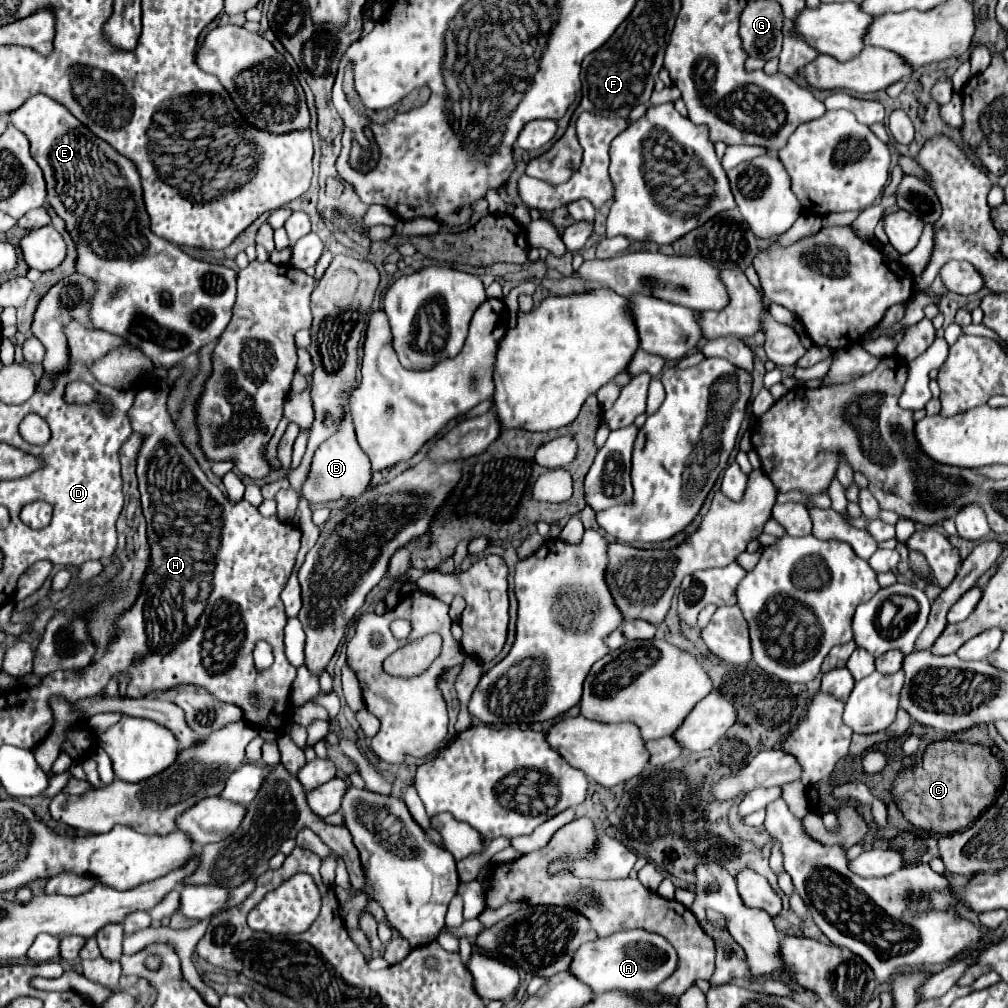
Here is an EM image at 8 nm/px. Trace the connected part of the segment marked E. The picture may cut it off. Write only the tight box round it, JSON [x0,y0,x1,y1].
[8,95,236,369]

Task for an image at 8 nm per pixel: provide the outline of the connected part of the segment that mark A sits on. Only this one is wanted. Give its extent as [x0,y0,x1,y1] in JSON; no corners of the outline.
[568,929,678,995]

